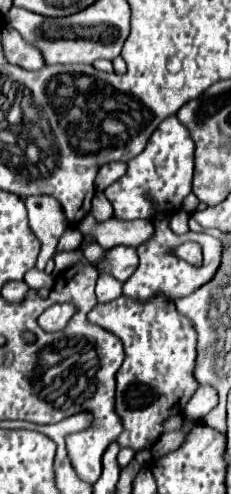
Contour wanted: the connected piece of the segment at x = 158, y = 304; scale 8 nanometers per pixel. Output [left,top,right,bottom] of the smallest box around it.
[88,297,198,451]

